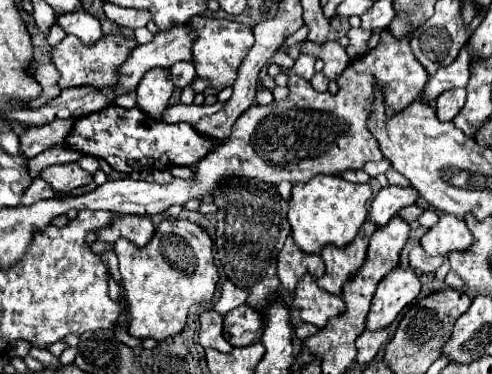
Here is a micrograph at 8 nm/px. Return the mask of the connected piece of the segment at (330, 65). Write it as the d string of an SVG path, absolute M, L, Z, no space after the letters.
M304 41L302 45L302 53L314 53L316 57L320 57L324 61L324 69L322 73L330 79L336 81L340 77L340 73L348 67L350 59L344 51L344 47L338 41L328 41L326 45L312 45L310 41Z

